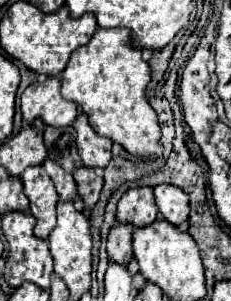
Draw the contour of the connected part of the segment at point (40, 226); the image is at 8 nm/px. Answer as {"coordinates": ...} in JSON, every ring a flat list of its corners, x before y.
{"coordinates":[[32,165,22,173,20,179,24,183,26,197,30,199,30,213,38,219,34,233,40,239,46,239,56,225,58,193,54,189,54,183,50,177,46,177,42,165]]}

